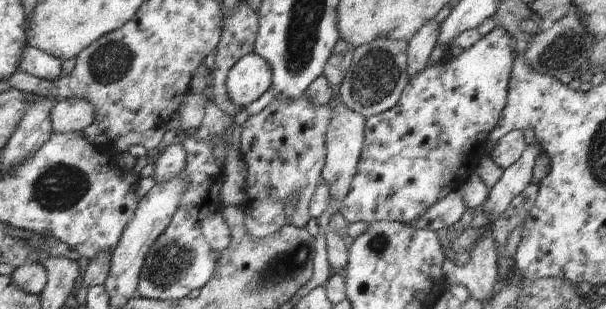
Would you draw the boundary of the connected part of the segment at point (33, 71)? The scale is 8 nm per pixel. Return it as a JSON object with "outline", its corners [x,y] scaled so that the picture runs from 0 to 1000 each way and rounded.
{"outline":[[[43,146],[30,227],[78,262],[91,262],[101,246],[102,194]]]}

